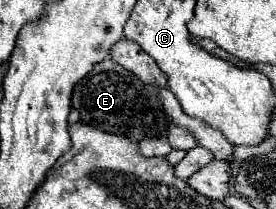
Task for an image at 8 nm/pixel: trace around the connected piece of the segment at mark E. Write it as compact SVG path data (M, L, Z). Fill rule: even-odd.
M111 59L97 63L87 73L87 77L83 77L75 85L71 105L73 109L79 111L81 123L97 129L105 129L105 133L123 135L133 141L167 137L169 119L161 107L161 101L145 83L139 81L139 77L135 77L131 71L123 69L119 63ZM159 129L161 129L161 135L159 135Z

